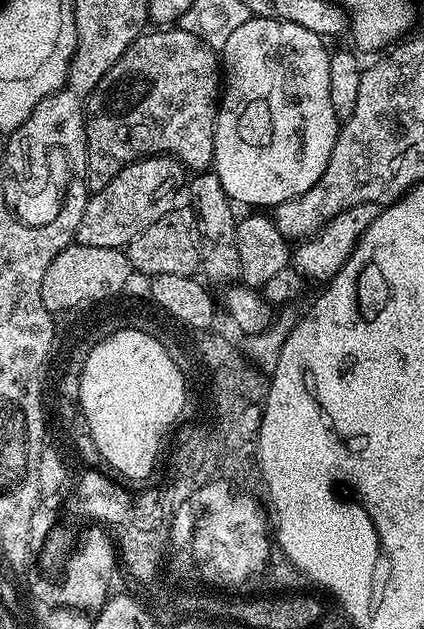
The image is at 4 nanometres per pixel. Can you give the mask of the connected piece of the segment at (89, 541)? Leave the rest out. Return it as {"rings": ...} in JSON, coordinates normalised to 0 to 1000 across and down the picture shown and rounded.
{"rings":[[[217,835],[217,839],[200,847],[198,852],[186,852],[184,862],[177,865],[175,874],[163,881],[149,903],[144,917],[134,927],[94,927],[85,933],[85,946],[99,957],[113,959],[125,967],[130,965],[177,965],[200,975],[233,973],[236,967],[255,957],[259,951],[259,938],[255,940],[255,919],[274,908],[278,901],[278,876],[269,868],[267,859],[259,855],[257,846],[243,836]]]}

